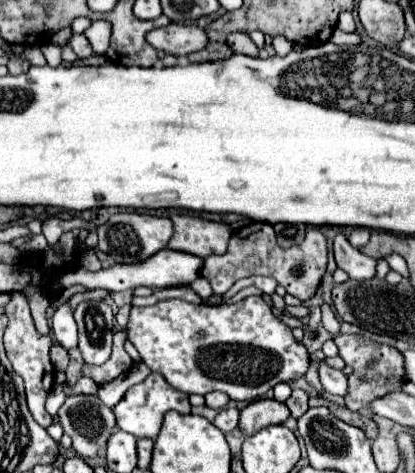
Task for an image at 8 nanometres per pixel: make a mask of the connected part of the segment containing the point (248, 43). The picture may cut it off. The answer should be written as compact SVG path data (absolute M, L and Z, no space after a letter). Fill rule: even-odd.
M242 32L230 34L226 42L228 42L228 46L232 48L232 52L234 52L234 54L258 56L258 48L256 48L256 44L250 40L250 36L248 36L248 34L242 34Z

